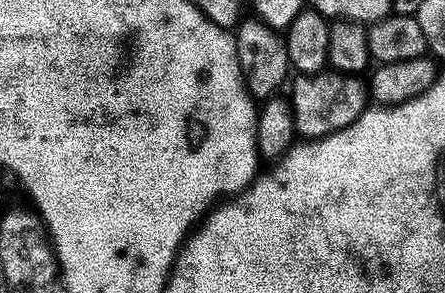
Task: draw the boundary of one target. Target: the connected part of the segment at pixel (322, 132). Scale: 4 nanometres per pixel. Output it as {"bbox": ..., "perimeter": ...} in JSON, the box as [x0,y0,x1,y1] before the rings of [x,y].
{"bbox":[289,70,369,138],"perimeter":[[[324,70],[322,72],[313,72],[310,74],[299,74],[294,77],[295,85],[291,88],[289,99],[291,109],[295,115],[295,131],[300,137],[314,138],[316,136],[328,136],[345,126],[349,126],[353,121],[369,107],[369,88],[366,83],[363,84],[358,75],[337,72],[334,70]]]}

